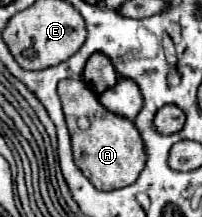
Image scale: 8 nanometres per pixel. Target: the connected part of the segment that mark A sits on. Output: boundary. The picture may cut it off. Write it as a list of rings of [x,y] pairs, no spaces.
[[[65,79],[59,83],[59,97],[67,119],[75,165],[81,173],[103,191],[133,185],[147,163],[145,143],[135,123],[123,115],[111,113],[99,101],[99,95],[83,79]]]

